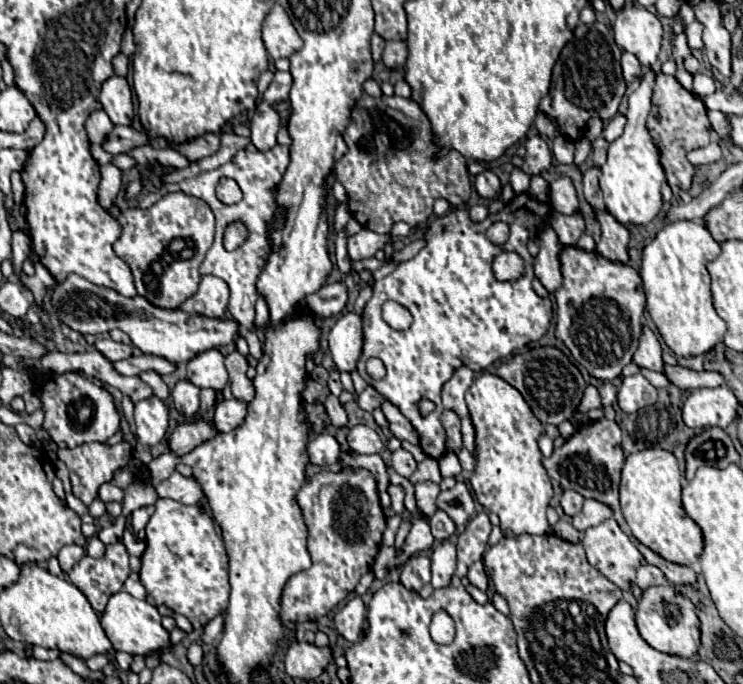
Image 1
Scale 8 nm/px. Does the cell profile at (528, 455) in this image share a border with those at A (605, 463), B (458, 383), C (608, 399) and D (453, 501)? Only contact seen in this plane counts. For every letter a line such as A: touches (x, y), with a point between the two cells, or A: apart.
A: touches (546, 472)
B: touches (465, 394)
C: apart
D: touches (472, 492)

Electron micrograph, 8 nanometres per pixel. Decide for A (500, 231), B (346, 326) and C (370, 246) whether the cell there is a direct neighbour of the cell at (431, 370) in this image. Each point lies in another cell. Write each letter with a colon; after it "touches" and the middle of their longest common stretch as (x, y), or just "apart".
A: touches (507, 236)
B: touches (362, 341)
C: apart

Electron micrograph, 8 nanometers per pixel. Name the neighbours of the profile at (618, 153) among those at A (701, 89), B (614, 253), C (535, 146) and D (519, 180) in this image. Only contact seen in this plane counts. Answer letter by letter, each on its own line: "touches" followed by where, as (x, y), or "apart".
A: apart
B: touches (614, 217)
C: apart
D: apart

